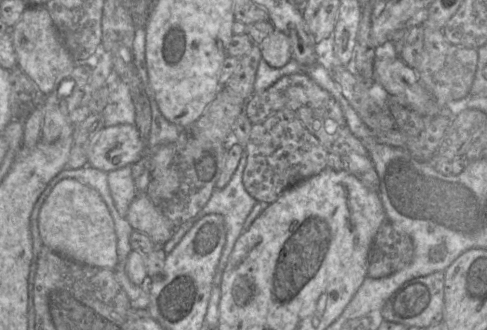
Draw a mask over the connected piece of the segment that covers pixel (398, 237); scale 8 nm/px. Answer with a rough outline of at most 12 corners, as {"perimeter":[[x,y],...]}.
{"perimeter":[[386,221],[369,250],[367,277],[411,262],[412,239]]}

